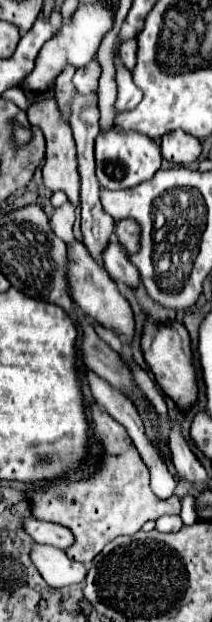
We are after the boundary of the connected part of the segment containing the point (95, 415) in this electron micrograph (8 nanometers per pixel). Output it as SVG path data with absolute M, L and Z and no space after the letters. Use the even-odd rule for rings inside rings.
M92 404L92 422L94 422L94 438L102 448L100 462L90 476L90 480L70 482L70 480L56 480L46 488L30 490L26 496L30 498L32 514L36 518L58 522L72 530L74 544L66 552L68 558L76 562L90 562L108 542L112 542L120 534L134 534L142 528L148 520L158 520L160 516L180 515L182 502L178 496L170 500L160 500L150 490L148 468L142 462L136 446L132 444L126 428L106 412L102 412L96 404Z

